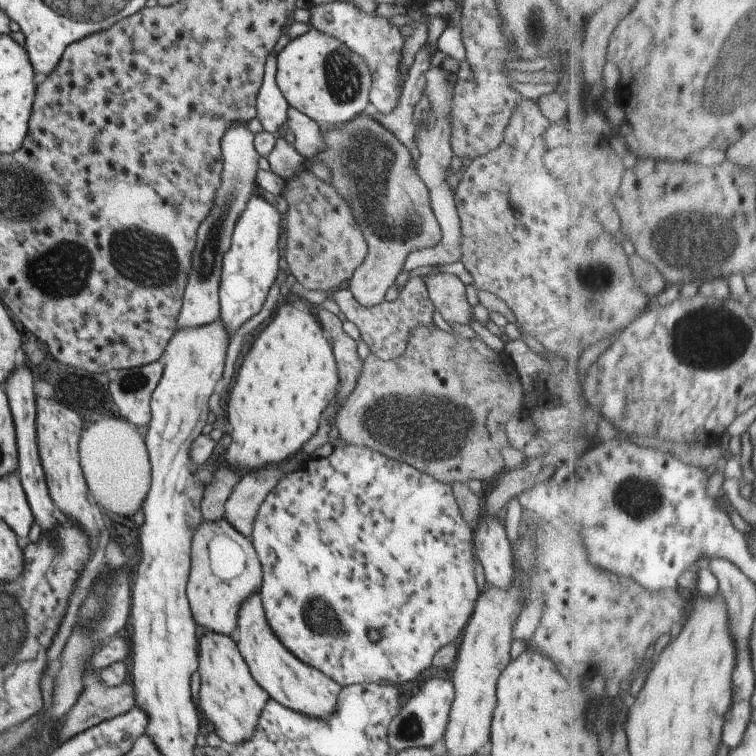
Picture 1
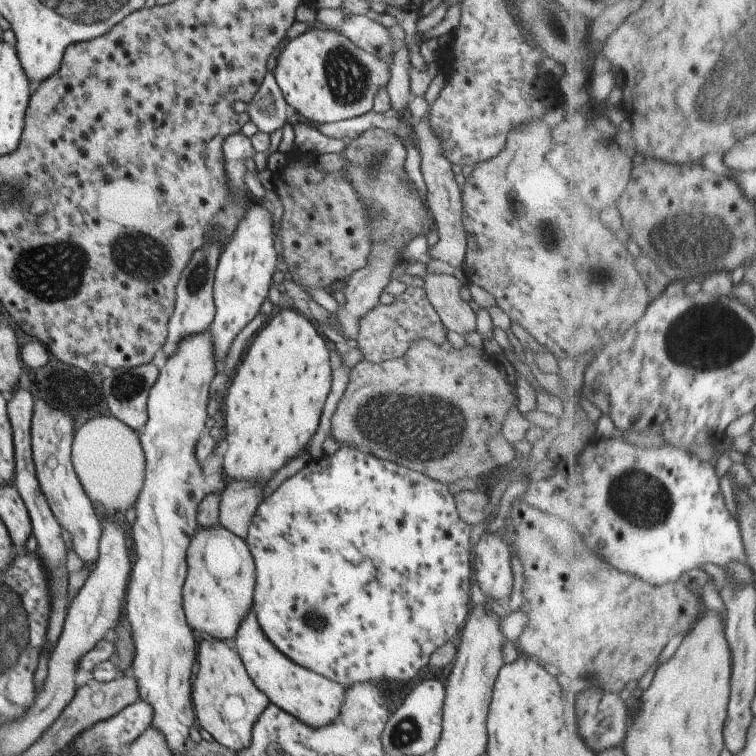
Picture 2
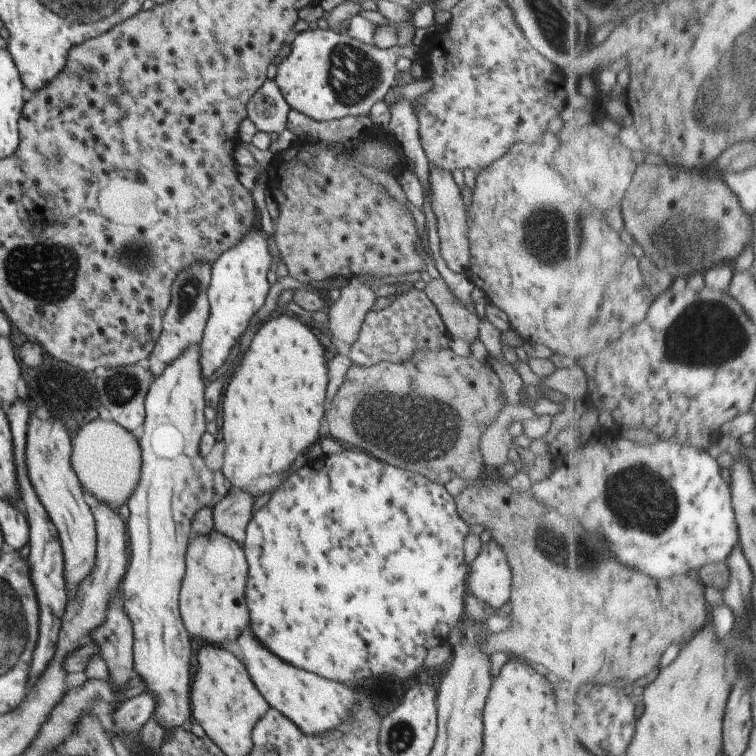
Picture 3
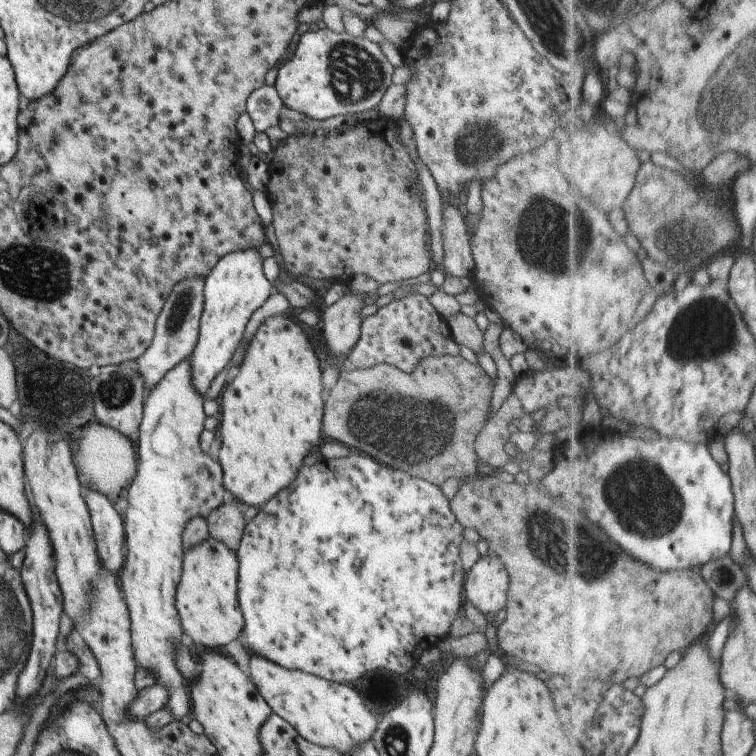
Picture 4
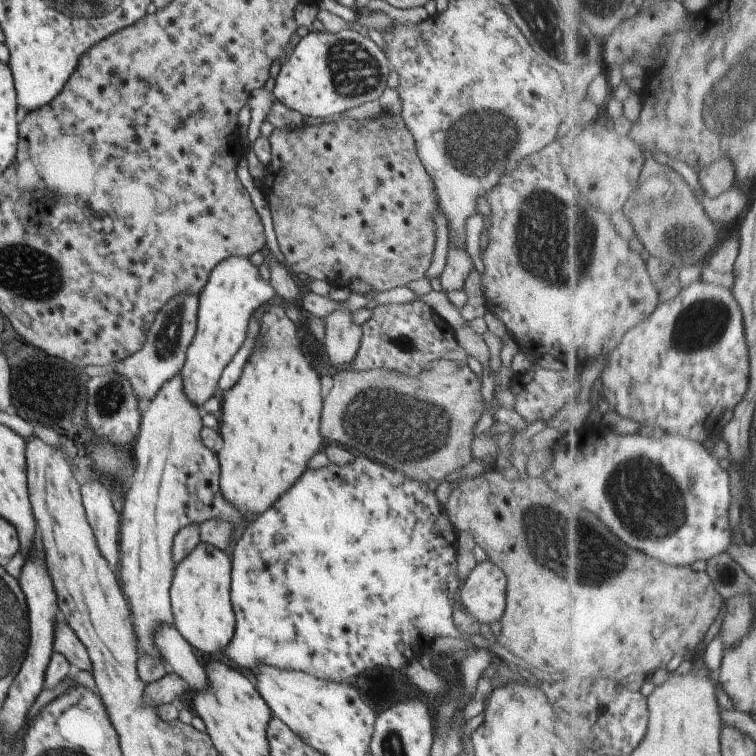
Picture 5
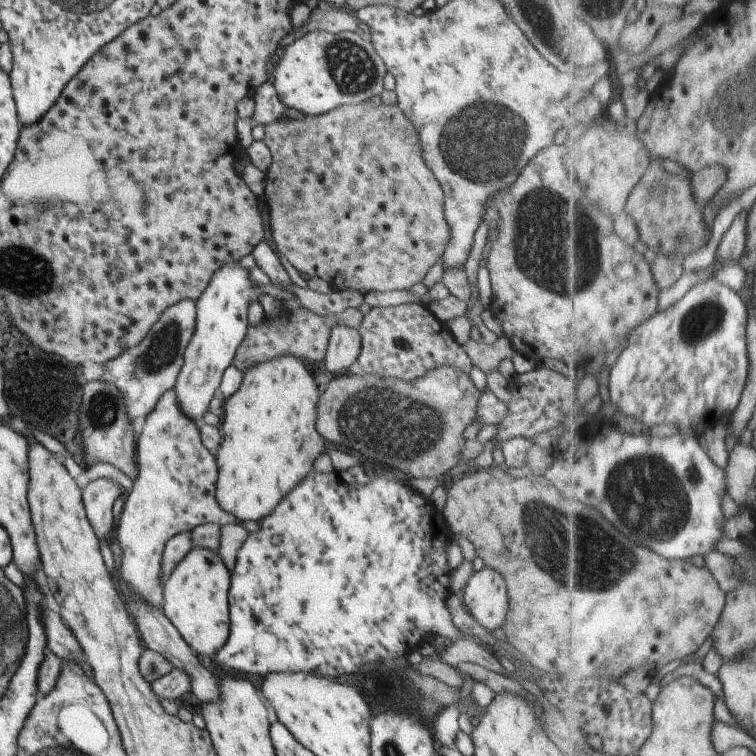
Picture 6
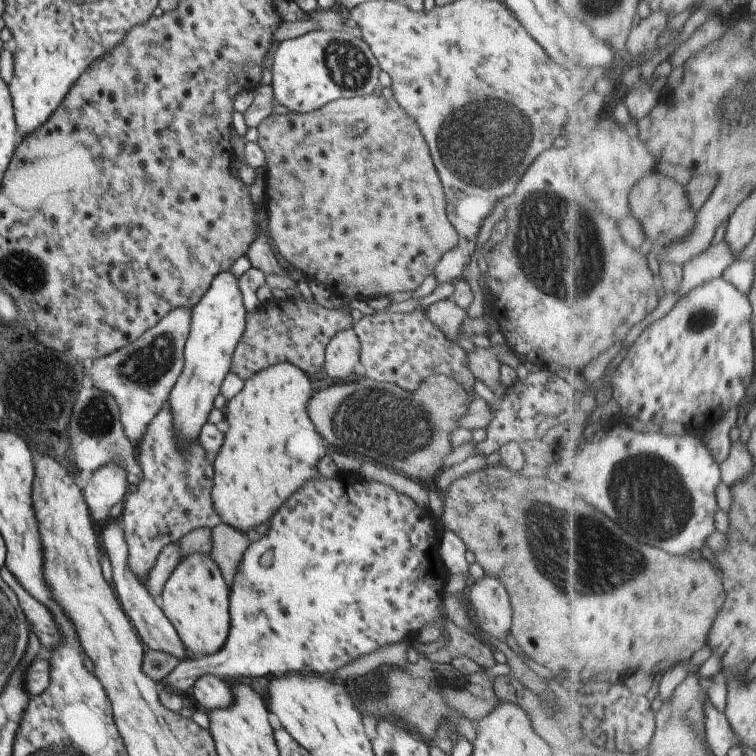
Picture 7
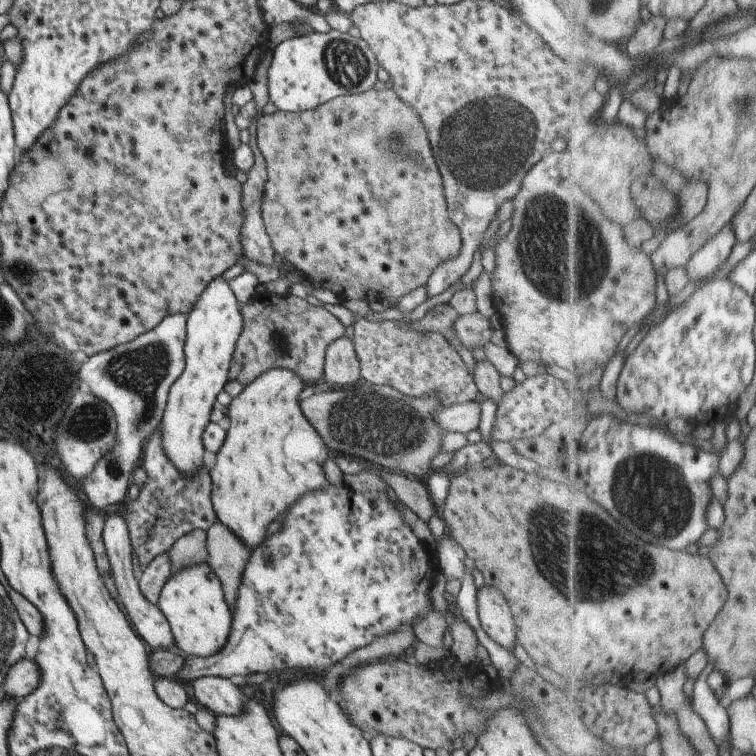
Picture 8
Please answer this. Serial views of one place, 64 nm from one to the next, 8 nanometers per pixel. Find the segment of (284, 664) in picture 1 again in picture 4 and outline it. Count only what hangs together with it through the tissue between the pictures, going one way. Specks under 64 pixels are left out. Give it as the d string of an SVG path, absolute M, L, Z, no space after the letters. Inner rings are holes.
M251 655L248 666L252 683L257 692L263 697L272 712L286 720L301 738L307 739L313 744L333 747L336 748L336 751L349 754L354 751L355 747L358 748L359 745L362 745L363 741L371 738L374 733L377 717L369 713L369 710L363 706L363 702L359 699L359 694L353 688L349 688L349 685L325 680L311 673L289 670L259 655Z

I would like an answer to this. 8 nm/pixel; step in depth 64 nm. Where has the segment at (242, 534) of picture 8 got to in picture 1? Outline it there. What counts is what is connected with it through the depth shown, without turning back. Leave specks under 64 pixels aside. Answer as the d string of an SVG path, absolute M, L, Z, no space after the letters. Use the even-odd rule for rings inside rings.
M296 301L284 303L277 308L271 320L273 322L253 342L251 352L243 356L227 402L231 442L225 450L225 462L231 470L241 474L257 472L261 468L267 468L267 464L277 466L291 458L291 454L297 452L301 444L315 434L321 412L338 389L337 366L332 346L328 337L321 332L322 327L311 309L304 302L299 305Z

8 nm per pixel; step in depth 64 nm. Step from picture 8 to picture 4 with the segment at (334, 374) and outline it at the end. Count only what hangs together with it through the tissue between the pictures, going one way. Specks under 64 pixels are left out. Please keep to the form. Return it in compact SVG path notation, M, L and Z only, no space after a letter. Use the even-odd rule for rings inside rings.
M348 291L335 303L324 306L320 315L323 338L330 352L334 355L350 351L360 335L359 310L362 297L357 291Z

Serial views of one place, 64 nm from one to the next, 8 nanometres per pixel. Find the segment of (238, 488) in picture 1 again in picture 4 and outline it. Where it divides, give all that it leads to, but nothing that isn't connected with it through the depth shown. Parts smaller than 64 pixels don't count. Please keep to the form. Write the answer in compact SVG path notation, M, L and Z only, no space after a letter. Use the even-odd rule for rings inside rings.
M229 498L221 503L206 516L208 536L235 550L239 546L245 524L244 509L237 499Z

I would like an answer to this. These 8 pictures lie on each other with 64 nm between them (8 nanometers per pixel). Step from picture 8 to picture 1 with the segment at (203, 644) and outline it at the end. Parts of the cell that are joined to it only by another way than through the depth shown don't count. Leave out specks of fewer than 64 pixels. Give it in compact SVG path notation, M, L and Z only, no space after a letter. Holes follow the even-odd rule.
M227 520L202 521L195 530L189 552L189 575L185 588L190 611L195 624L220 635L233 636L236 627L238 608L242 602L258 591L261 581L261 564L255 556L250 538L241 536Z

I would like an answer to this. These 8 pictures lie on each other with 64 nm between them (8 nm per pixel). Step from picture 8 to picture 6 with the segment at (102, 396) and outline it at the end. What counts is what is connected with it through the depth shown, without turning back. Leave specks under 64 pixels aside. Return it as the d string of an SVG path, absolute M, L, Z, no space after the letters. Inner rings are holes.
M181 300L177 304L165 308L154 326L151 326L150 332L147 332L143 339L135 344L132 348L127 348L115 356L113 360L107 360L103 362L104 371L97 380L103 380L107 384L113 384L115 390L119 392L119 396L123 396L123 408L125 408L125 414L127 414L127 420L131 422L137 420L137 418L143 418L144 420L153 412L155 408L155 402L159 400L169 388L174 388L176 378L179 370L182 366L182 355L184 349L187 347L191 334L193 334L195 317L195 301L193 300ZM97 478L88 483L81 491L81 501L85 516L99 540L99 549L107 572L113 573L113 560L109 550L109 537L115 530L111 513L114 501L123 497L125 491L116 482L107 478Z

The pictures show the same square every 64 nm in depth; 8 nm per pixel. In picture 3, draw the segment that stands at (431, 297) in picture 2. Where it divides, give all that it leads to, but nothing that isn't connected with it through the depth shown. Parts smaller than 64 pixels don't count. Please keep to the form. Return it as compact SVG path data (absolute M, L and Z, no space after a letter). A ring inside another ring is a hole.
M441 277L432 278L427 284L419 285L437 309L449 336L459 338L469 346L478 336L477 316L455 298Z

